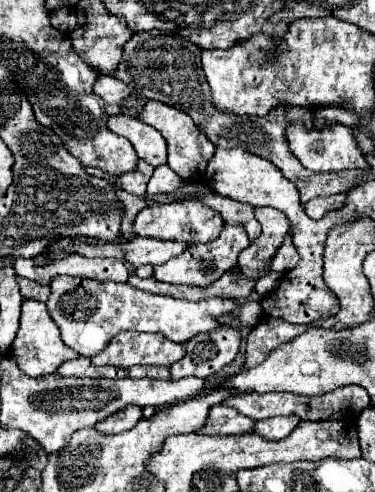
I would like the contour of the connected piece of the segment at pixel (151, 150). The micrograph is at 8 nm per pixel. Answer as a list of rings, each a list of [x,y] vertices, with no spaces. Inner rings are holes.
[[[115,115],[109,119],[109,127],[117,135],[131,141],[139,159],[147,161],[153,167],[167,163],[167,143],[157,129],[151,129],[151,125],[145,125],[135,117]]]

